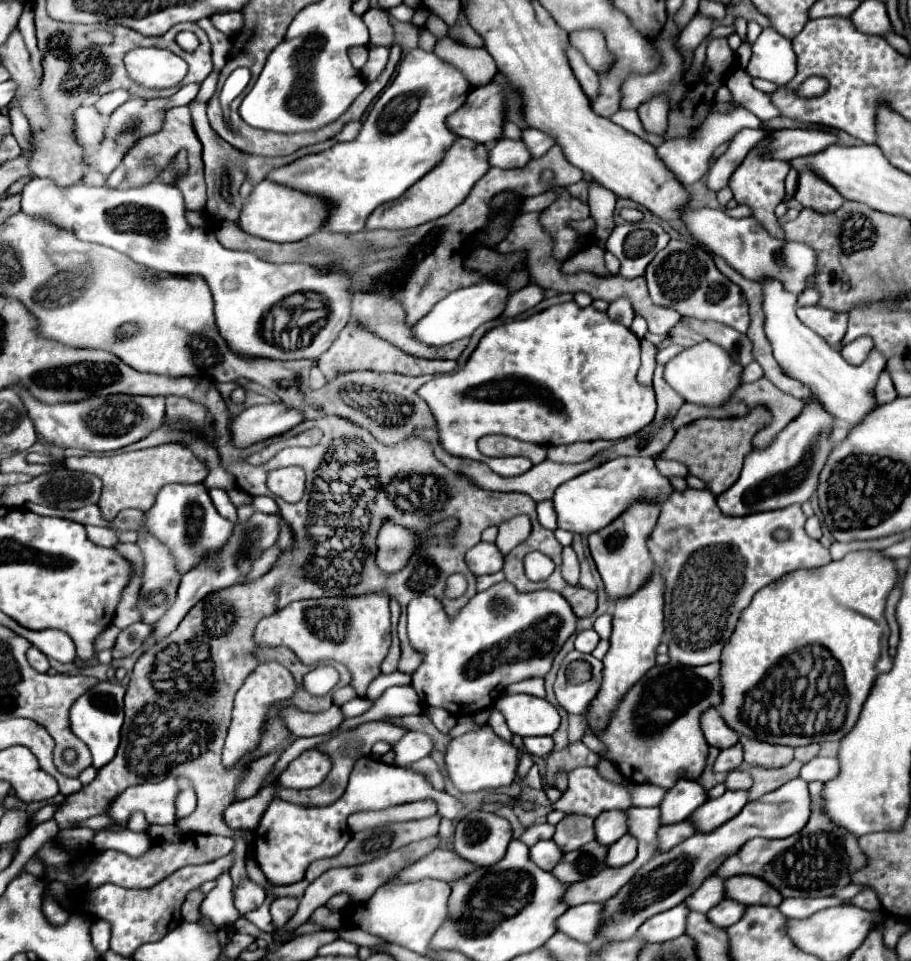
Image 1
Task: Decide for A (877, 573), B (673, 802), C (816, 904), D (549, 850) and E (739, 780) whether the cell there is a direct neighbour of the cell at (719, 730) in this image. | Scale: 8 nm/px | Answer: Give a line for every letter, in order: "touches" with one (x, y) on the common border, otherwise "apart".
A: touches (726, 723)
B: apart
C: apart
D: apart
E: apart

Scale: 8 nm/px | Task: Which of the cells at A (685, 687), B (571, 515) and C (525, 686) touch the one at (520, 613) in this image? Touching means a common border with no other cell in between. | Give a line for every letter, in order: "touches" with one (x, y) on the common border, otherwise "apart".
A: apart
B: apart
C: touches (523, 680)

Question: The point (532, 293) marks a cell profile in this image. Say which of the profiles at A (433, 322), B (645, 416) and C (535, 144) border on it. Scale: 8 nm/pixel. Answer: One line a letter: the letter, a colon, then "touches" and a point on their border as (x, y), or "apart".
A: touches (504, 305)
B: touches (517, 318)
C: apart

